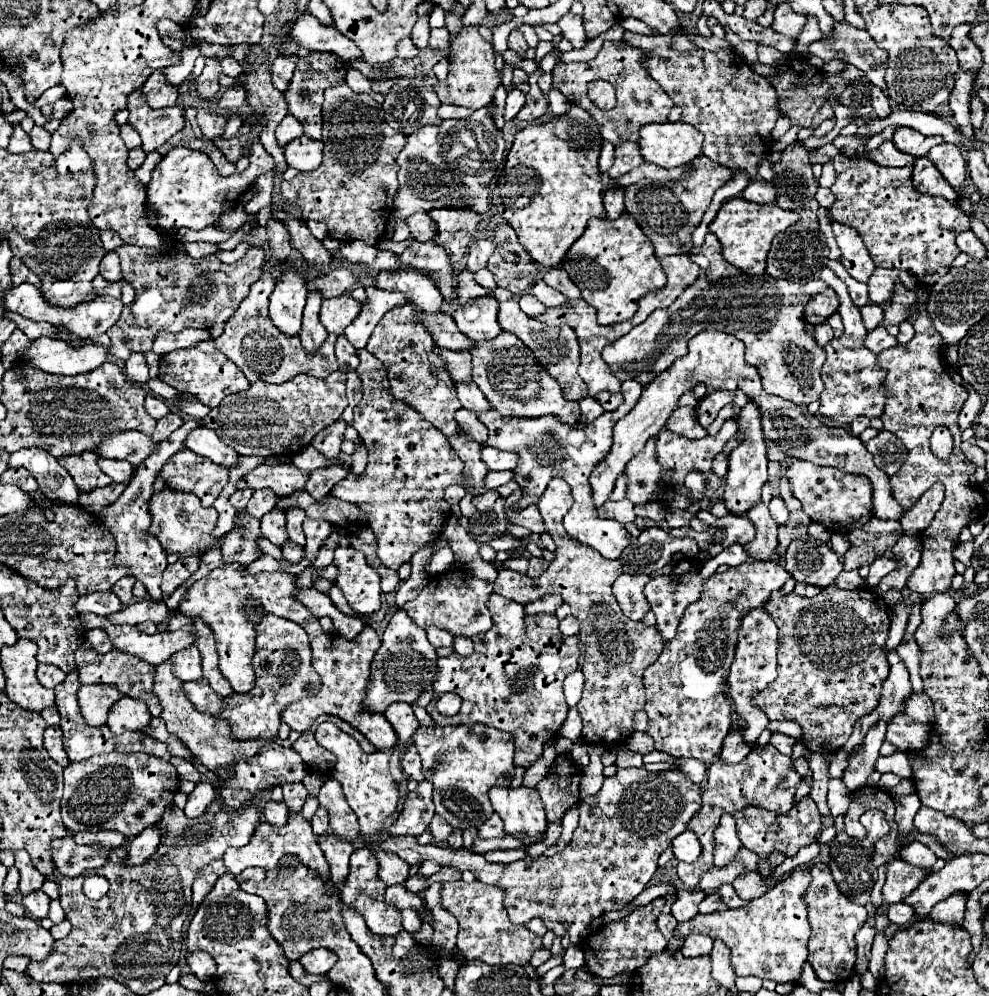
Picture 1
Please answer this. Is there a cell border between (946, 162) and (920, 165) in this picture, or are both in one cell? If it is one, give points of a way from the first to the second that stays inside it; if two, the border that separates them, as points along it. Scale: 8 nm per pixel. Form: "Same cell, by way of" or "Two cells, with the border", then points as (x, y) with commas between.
Two cells, with the border (927, 156), (934, 162), (938, 171), (944, 176), (944, 179), (957, 192), (961, 193)

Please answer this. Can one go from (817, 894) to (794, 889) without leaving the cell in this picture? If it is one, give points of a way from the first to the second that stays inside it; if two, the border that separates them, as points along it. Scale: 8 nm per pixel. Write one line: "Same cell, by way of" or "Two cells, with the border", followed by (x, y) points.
Two cells, with the border (807, 961), (811, 929), (808, 923), (808, 908), (805, 908), (805, 894), (813, 880), (808, 867)

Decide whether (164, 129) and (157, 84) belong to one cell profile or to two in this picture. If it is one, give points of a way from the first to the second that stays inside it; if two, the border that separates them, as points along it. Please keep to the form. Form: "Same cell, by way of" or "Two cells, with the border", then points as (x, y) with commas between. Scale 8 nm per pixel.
Two cells, with the border (142, 88), (142, 91), (146, 96), (148, 105), (151, 105), (152, 109), (165, 109), (166, 107), (174, 106), (175, 104), (179, 103)

